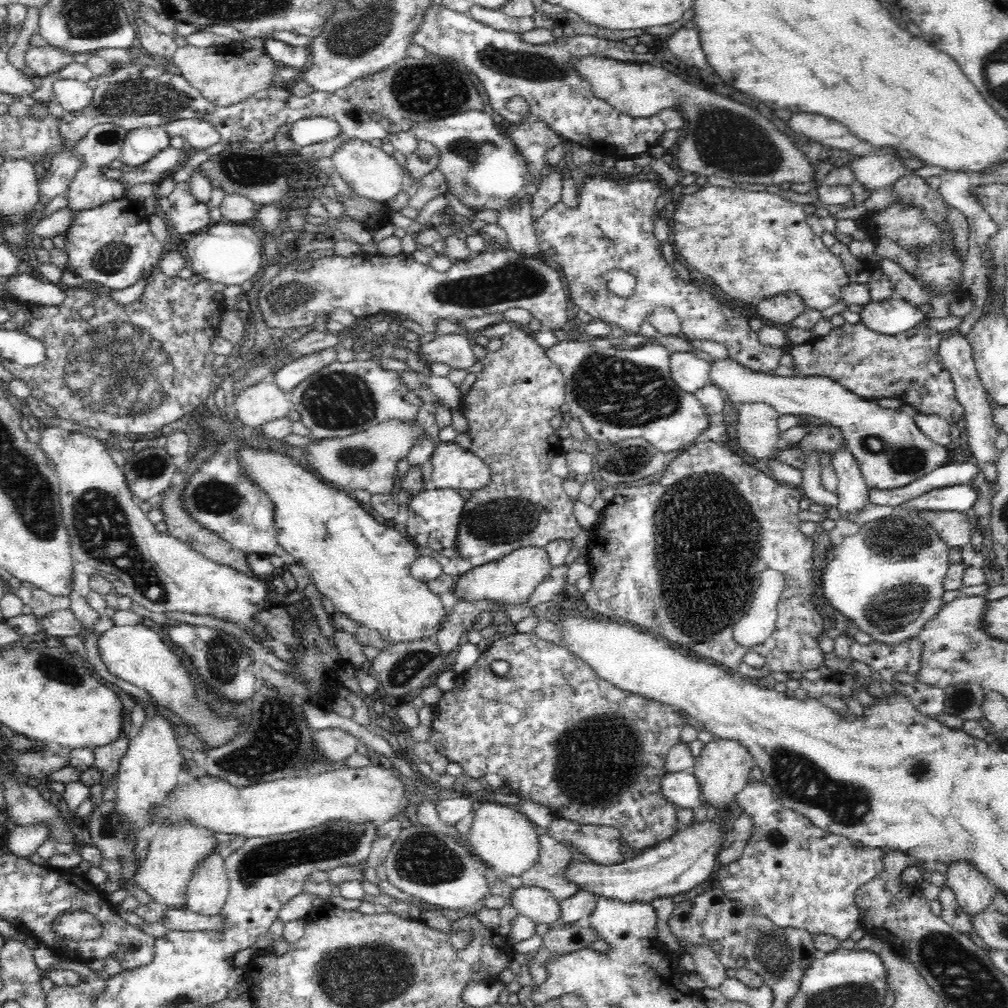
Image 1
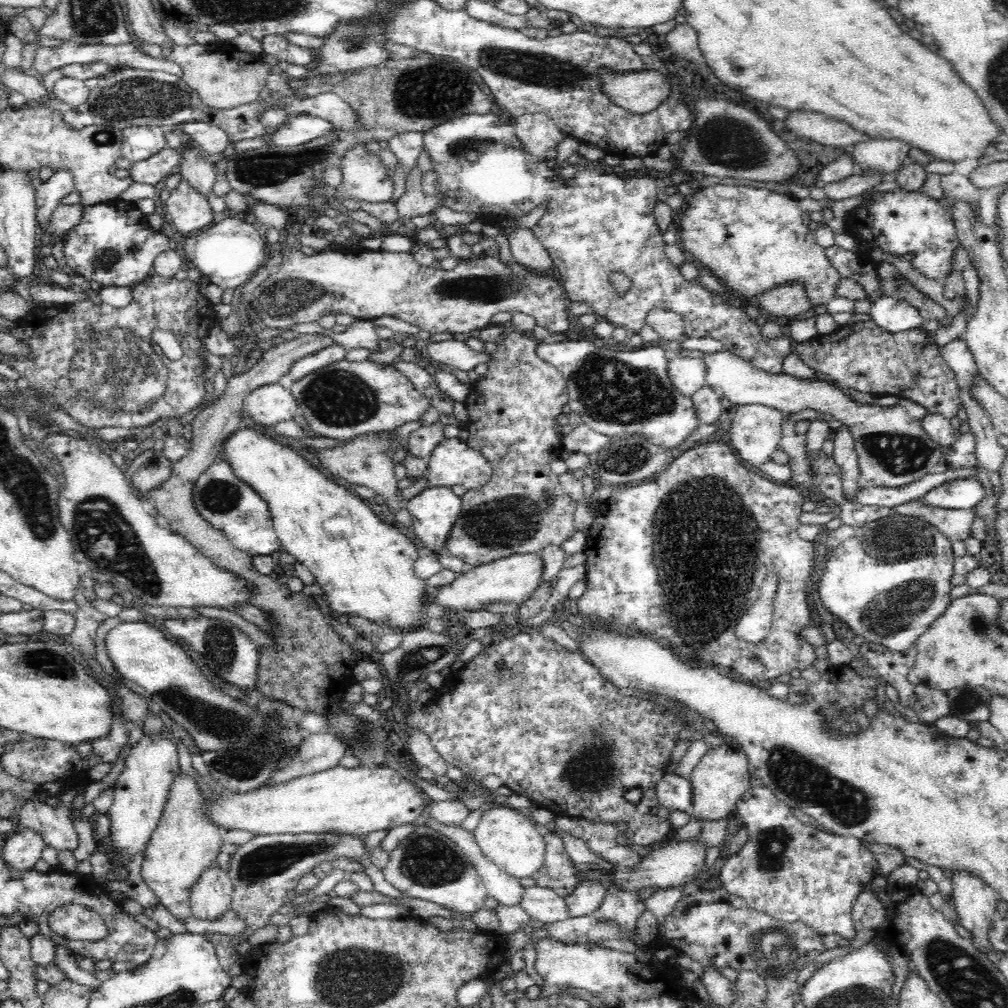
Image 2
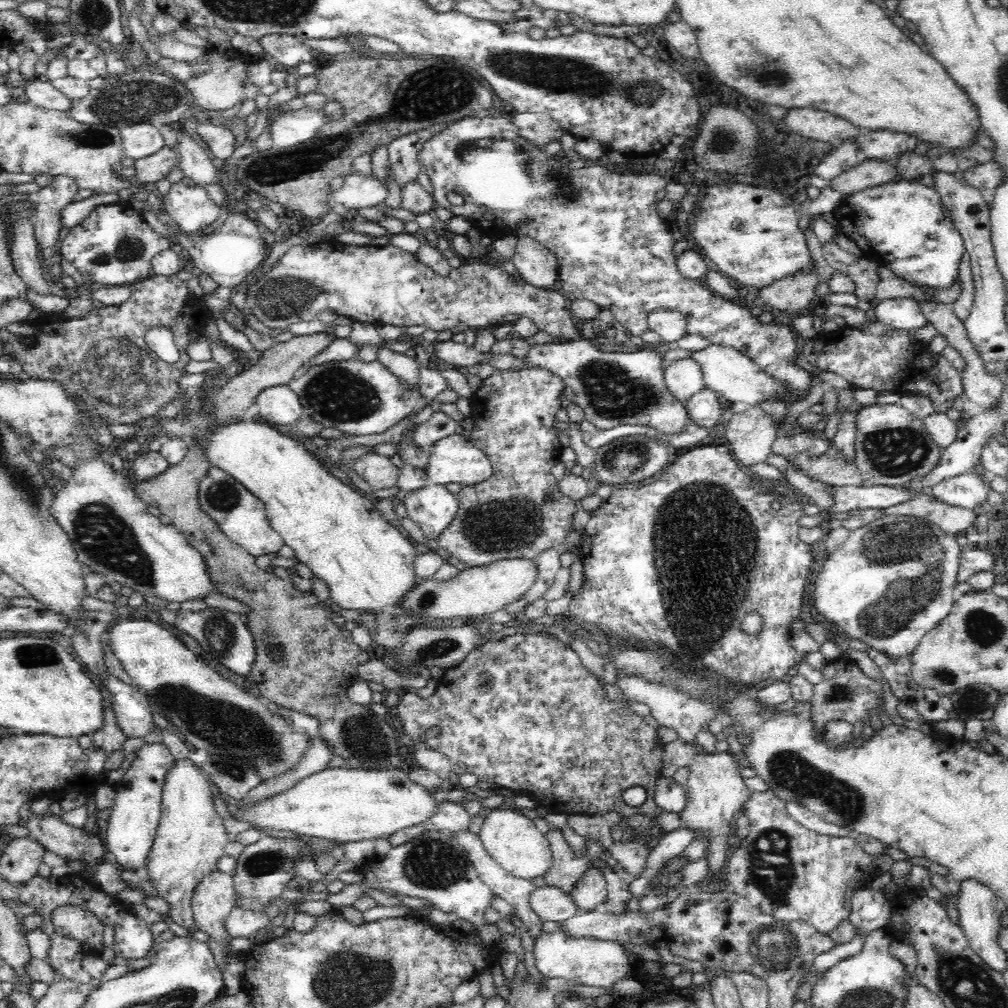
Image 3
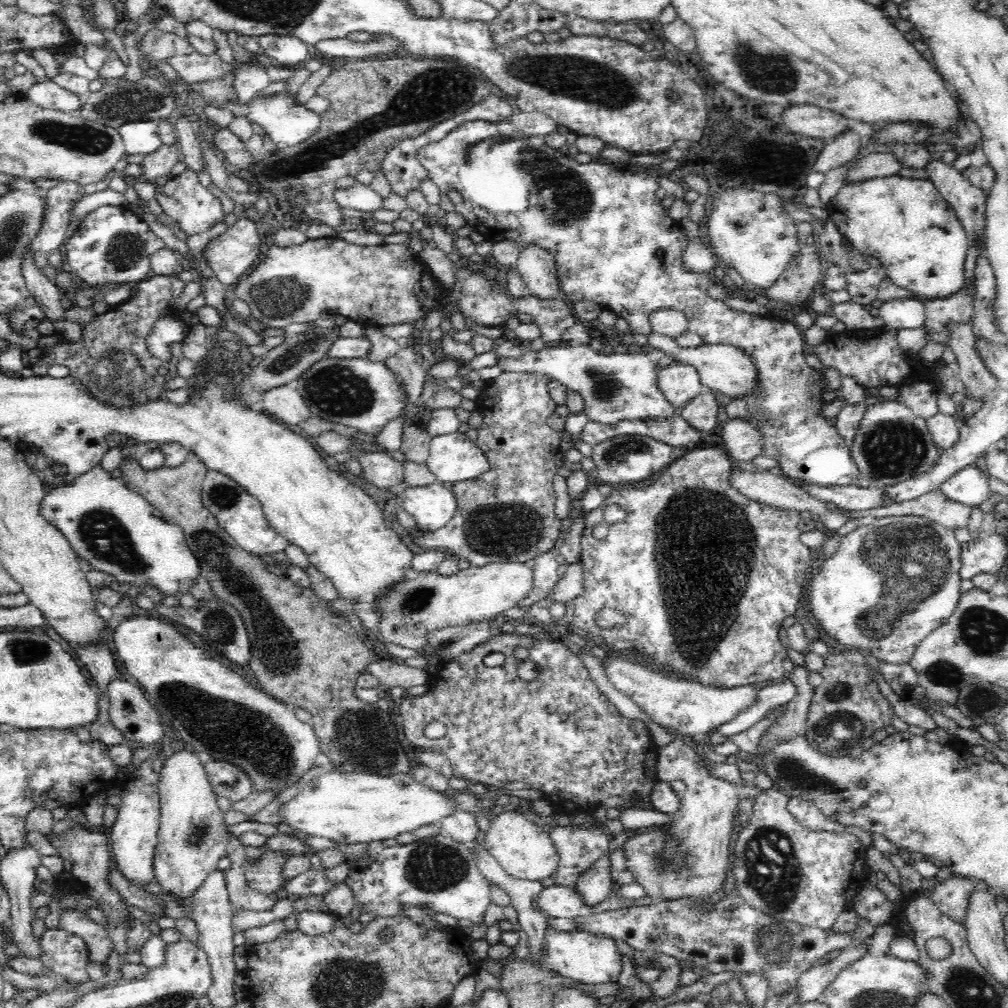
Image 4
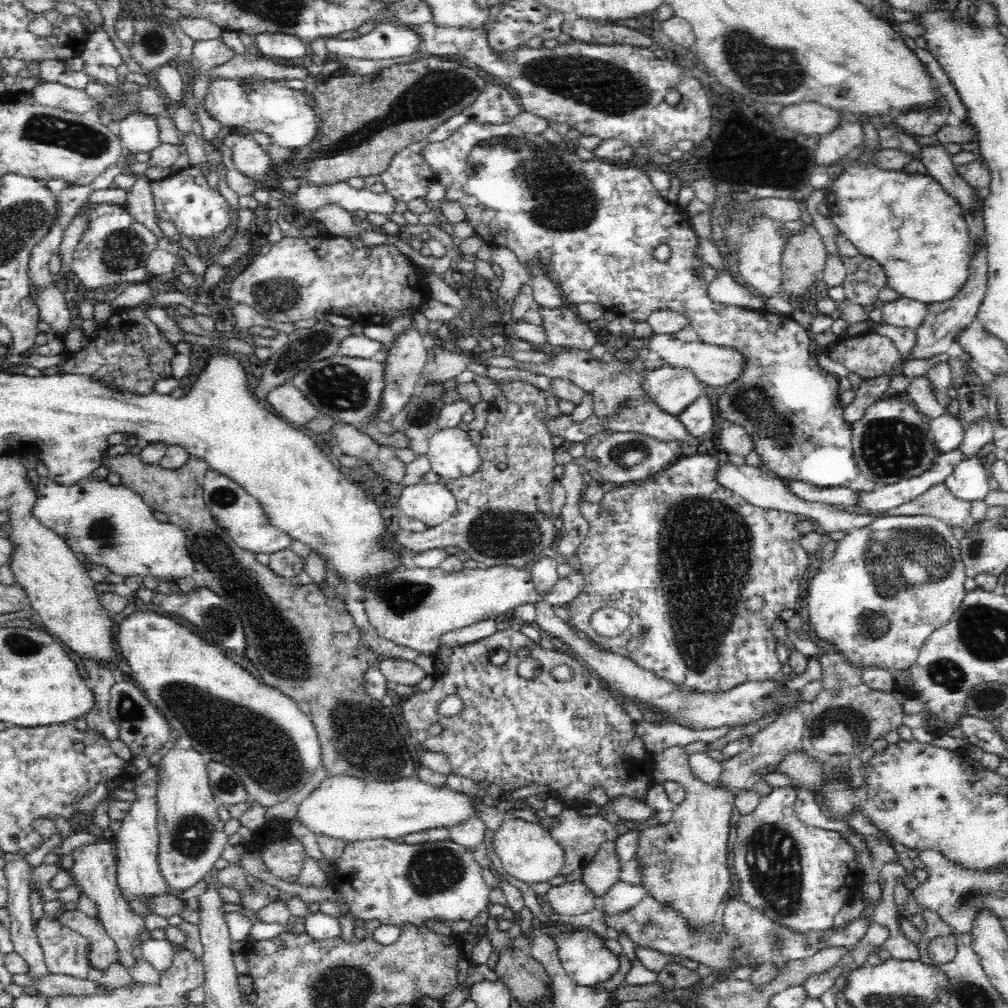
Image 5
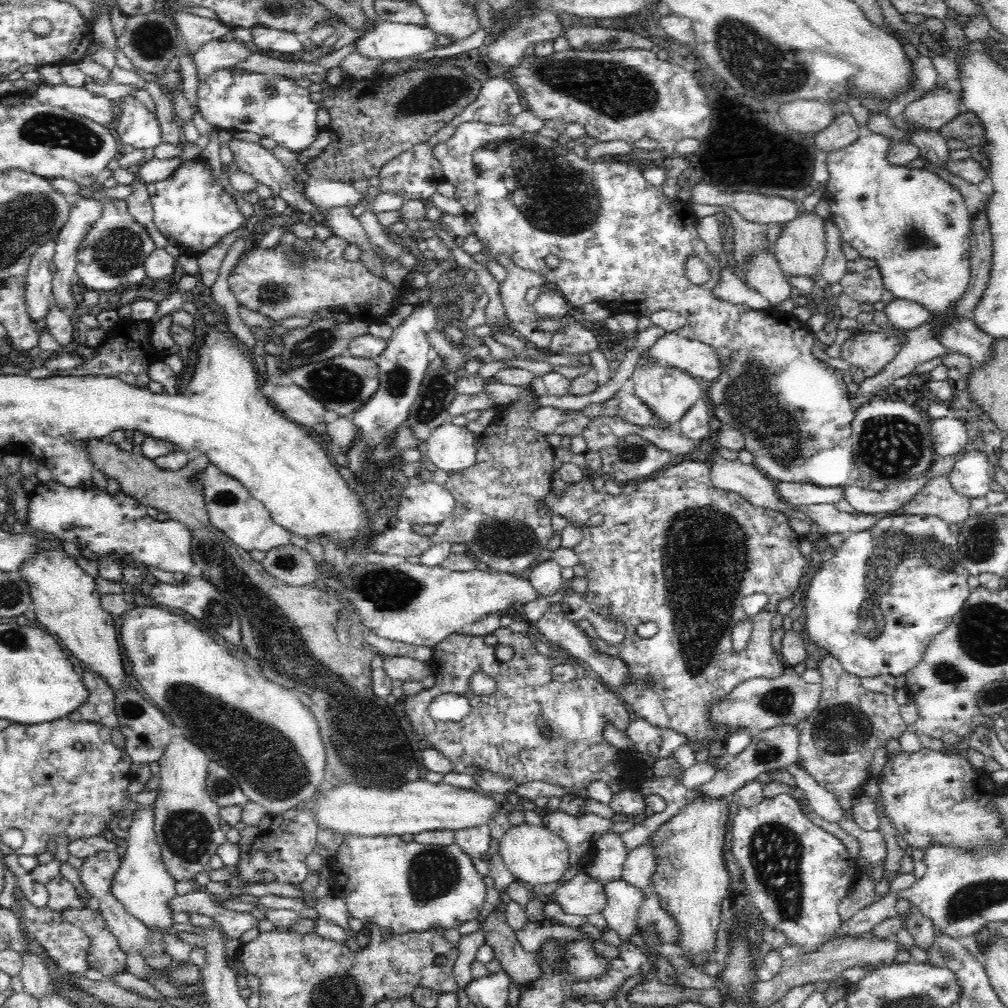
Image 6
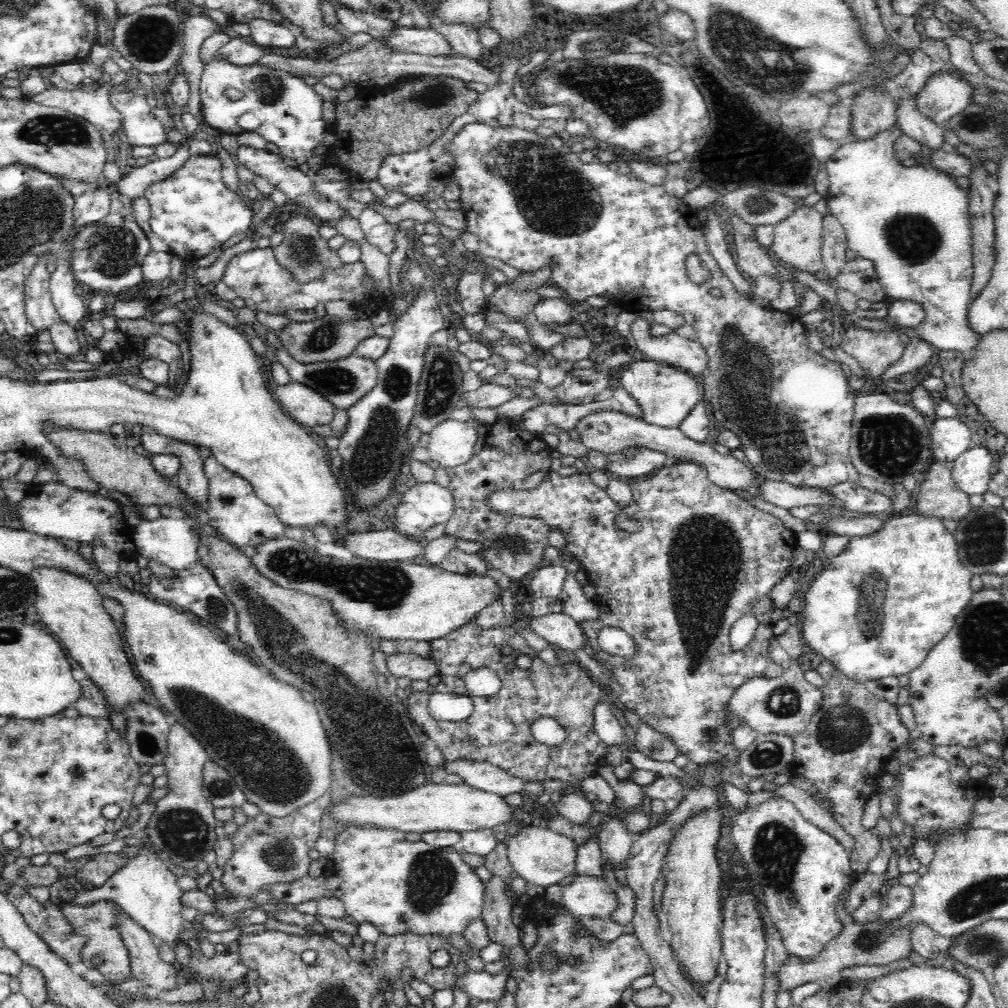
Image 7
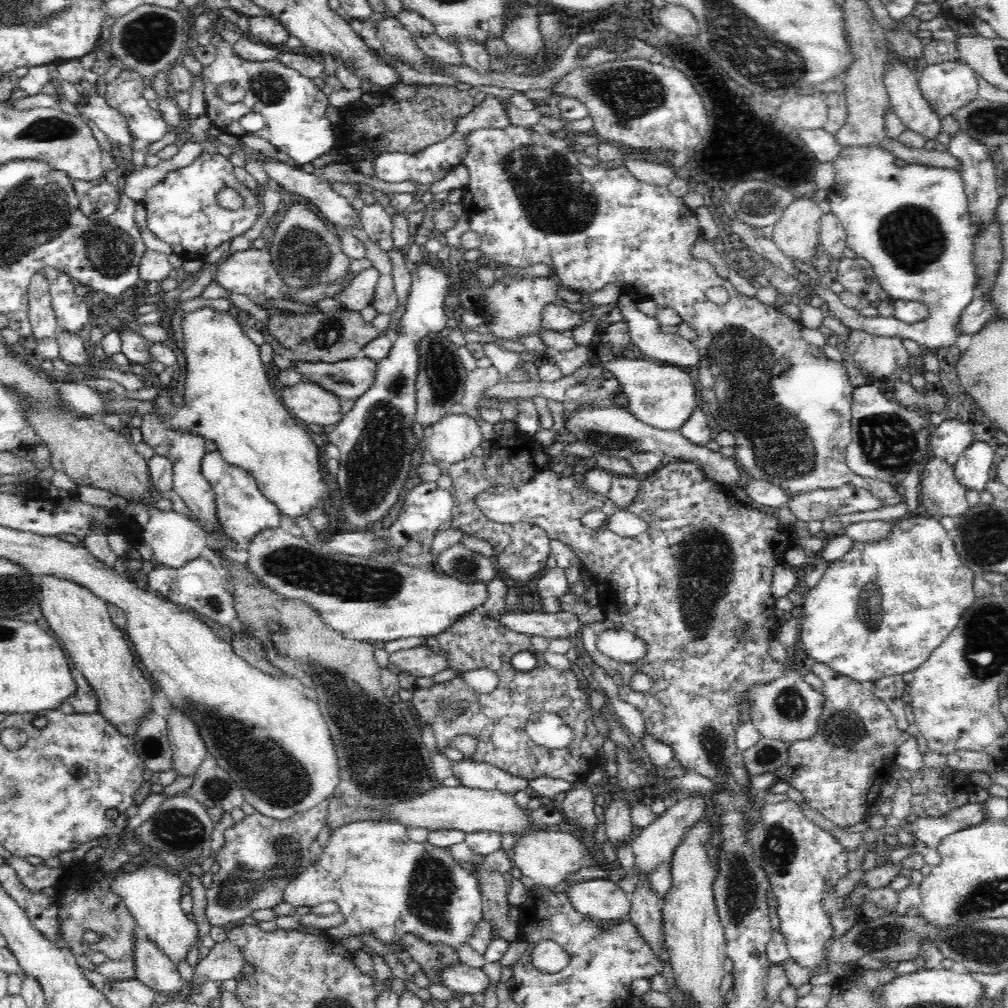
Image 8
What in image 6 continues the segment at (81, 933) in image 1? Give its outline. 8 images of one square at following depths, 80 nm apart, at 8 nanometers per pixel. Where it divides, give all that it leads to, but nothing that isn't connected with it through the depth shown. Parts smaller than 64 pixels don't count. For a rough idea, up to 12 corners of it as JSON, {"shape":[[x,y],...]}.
{"shape":[[68,908],[63,920],[90,937],[89,968],[106,979],[127,970],[126,953],[98,908]]}

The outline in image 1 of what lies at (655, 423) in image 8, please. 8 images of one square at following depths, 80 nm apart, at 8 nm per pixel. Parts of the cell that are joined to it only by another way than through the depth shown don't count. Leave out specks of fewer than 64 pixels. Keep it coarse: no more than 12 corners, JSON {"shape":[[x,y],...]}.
{"shape":[[672,352],[673,381],[690,394],[710,383],[711,363]]}

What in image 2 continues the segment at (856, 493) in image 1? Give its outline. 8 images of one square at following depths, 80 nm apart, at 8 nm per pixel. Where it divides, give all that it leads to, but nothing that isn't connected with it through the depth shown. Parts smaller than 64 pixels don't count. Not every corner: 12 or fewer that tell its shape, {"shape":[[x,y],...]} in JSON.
{"shape":[[845,426],[837,430],[834,462],[848,501],[861,489],[858,453]]}

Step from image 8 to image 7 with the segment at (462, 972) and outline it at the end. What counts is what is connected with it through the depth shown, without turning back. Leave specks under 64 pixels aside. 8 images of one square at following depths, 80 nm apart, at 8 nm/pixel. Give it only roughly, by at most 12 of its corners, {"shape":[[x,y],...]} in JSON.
{"shape":[[468,969],[455,976],[455,987],[470,998],[496,1003],[510,976]]}

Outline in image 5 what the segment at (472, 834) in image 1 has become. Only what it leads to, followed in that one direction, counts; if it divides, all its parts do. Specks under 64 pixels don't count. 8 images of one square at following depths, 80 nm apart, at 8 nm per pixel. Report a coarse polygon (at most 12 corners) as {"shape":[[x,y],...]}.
{"shape":[[507,815],[493,846],[528,884],[560,875],[564,851],[546,825]]}

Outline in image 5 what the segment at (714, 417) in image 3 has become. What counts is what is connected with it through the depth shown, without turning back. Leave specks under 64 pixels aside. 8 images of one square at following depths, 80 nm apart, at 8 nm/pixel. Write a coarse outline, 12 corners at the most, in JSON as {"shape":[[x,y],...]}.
{"shape":[[708,395],[698,396],[678,417],[692,438],[714,424]]}

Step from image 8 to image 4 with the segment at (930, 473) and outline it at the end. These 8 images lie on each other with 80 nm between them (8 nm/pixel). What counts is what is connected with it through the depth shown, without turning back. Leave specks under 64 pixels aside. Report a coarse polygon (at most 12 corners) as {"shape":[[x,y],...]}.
{"shape":[[940,489],[912,500],[844,513],[851,518],[926,517],[954,531],[970,507]]}

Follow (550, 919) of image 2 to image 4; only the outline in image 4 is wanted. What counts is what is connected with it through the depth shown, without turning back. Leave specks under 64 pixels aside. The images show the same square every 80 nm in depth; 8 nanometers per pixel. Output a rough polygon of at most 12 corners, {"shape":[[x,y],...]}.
{"shape":[[551,885],[533,899],[545,917],[576,919],[587,908],[576,886]]}

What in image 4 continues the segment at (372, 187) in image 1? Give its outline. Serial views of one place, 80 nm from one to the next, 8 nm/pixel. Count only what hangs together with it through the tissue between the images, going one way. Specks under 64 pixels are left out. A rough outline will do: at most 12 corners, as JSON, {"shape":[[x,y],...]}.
{"shape":[[355,180],[335,190],[342,208],[372,213],[382,210],[384,198],[370,185]]}

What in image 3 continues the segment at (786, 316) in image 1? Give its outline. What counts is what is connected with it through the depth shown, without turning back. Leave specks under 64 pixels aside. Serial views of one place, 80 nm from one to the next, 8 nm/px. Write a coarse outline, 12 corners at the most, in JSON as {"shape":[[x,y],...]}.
{"shape":[[816,273],[789,274],[759,298],[777,314],[814,309]]}

